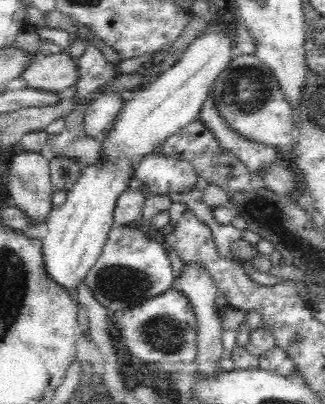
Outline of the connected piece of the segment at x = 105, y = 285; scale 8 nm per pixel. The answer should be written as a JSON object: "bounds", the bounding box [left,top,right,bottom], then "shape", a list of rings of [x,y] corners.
{"bounds":[84,226,174,314],"shape":[[[114,226],[101,255],[94,267],[88,272],[84,283],[98,302],[106,306],[106,308],[112,308],[114,310],[112,314],[119,314],[122,311],[139,305],[147,298],[165,293],[174,285],[174,278],[171,262],[164,244],[159,244],[154,239],[151,240],[141,229],[133,229],[130,226]]]}

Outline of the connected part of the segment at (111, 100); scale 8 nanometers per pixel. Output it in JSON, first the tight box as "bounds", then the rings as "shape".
{"bounds":[84,87,123,141],"shape":[[[102,87],[102,94],[98,94],[94,101],[85,108],[84,130],[90,138],[102,141],[104,128],[117,118],[119,110],[123,106],[122,97],[109,88]]]}

